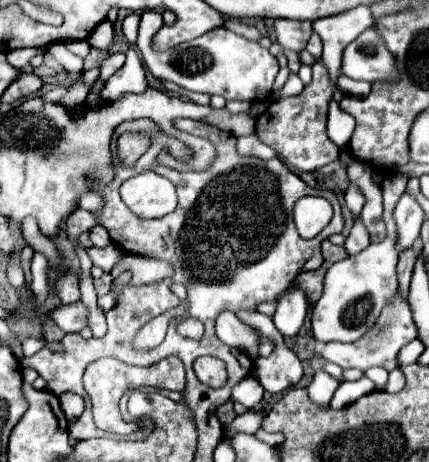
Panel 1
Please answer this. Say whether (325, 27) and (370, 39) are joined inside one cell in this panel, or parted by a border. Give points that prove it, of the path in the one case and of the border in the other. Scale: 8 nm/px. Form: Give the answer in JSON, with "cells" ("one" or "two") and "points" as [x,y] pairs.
{"cells":"two","points":[[340,73],[345,48],[361,32],[374,25]]}

